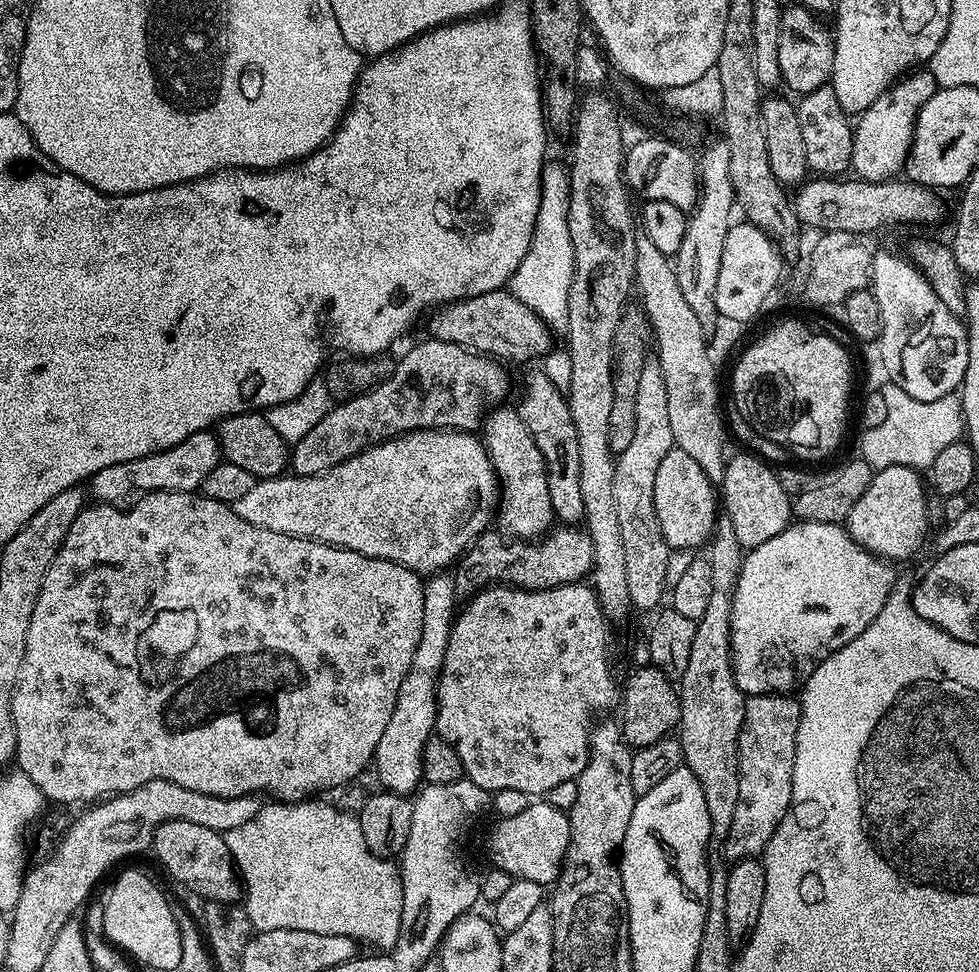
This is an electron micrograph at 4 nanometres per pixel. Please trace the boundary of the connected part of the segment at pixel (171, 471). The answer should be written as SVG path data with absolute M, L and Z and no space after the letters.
M205 430L198 434L190 434L186 442L178 442L178 446L170 450L151 452L149 456L134 458L130 462L118 462L114 466L106 466L106 470L98 470L98 474L92 476L90 487L99 503L124 506L137 494L145 492L197 491L203 485L205 478L219 469L216 468L219 464L222 464L220 441L217 440L215 431Z

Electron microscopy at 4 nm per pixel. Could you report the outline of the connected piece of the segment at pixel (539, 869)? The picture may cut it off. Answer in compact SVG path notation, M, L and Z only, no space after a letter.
M529 802L522 814L514 814L514 818L496 820L492 833L488 836L488 856L497 868L506 870L517 880L529 880L545 886L555 885L560 879L560 870L564 866L564 855L570 842L570 822L568 813L550 806L546 802Z

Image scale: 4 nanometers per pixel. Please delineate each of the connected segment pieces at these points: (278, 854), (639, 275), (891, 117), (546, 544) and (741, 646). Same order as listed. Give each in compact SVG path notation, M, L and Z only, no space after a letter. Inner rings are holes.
M309 798L299 802L268 802L250 818L250 822L242 826L234 826L234 830L223 833L226 846L232 855L232 861L236 864L236 871L242 881L242 906L250 918L253 929L256 932L266 930L310 930L313 934L340 934L348 936L351 940L361 945L373 944L373 949L390 950L398 942L400 923L402 922L402 890L404 881L400 878L400 870L397 861L383 856L373 856L372 851L366 846L366 838L362 838L362 826L359 819L353 813L341 812L335 803L323 804L323 799Z
M643 234L636 238L636 261L634 262L634 274L636 275L635 291L640 292L639 307L644 309L648 321L652 327L654 337L654 356L660 361L662 378L666 378L666 402L670 409L670 434L672 443L677 448L686 450L698 466L702 466L702 474L710 478L713 486L719 486L724 482L724 466L726 463L726 451L724 452L724 436L726 438L726 416L720 412L720 384L716 381L718 368L710 364L707 353L709 341L706 339L705 325L698 322L694 310L686 302L682 290L678 287L676 277L676 265L662 250L654 247L654 242Z
M912 70L887 88L865 112L859 113L852 133L851 171L862 180L891 180L901 175L908 163L912 133L922 106L937 90L931 70ZM860 120L860 121L859 121Z
M553 527L547 535L535 542L524 538L509 538L495 531L489 530L479 536L476 543L460 557L454 576L456 590L461 597L471 597L480 589L497 582L504 586L525 588L527 592L557 588L563 584L579 584L592 571L594 546L587 531L579 527Z
M813 520L793 522L788 525L786 530L782 530L782 534L774 534L774 538L770 538L770 542L762 542L762 546L747 549L738 574L736 589L732 595L732 617L730 618L732 673L738 686L744 691L745 697L788 694L799 689L827 656L834 654L842 646L846 646L846 642L854 642L854 638L858 638L858 634L862 634L862 630L866 630L866 626L870 626L870 622L874 622L874 618L878 618L878 610L882 610L882 606L886 606L886 598L892 592L898 579L898 573L892 568L895 567L889 561L881 560L879 556L867 552L858 542L854 542L847 527Z

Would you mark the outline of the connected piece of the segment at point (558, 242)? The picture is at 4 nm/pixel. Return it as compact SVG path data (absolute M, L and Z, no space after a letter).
M545 163L540 179L540 209L526 258L514 270L510 281L512 295L518 297L549 329L567 333L570 282L574 278L574 242L570 242L568 207L570 206L569 169L560 164Z

